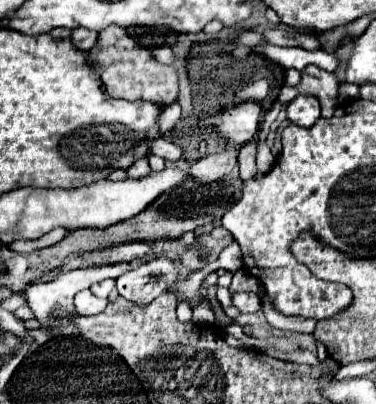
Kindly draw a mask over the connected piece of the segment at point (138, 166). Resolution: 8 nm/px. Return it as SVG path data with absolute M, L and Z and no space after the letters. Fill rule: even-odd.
M138 160L134 166L130 166L130 168L126 170L128 178L142 178L142 176L148 174L148 172L150 172L150 168L148 168L148 160Z

